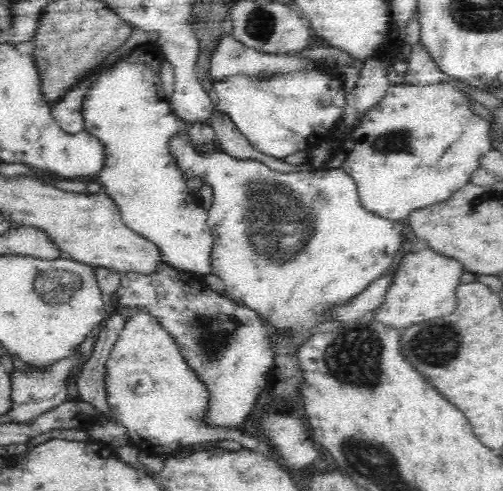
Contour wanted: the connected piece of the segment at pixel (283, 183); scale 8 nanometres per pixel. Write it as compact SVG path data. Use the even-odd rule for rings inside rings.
M188 134L173 138L171 149L186 179L201 177L205 184L213 187L214 198L208 209L208 227L214 237L212 273L221 278L224 294L234 302L250 307L265 317L264 321L284 333L276 343L278 350L266 386L273 399L282 399L297 408L297 389L301 385L301 372L295 358L297 345L313 335L314 328L325 321L325 311L329 307L347 303L395 265L403 252L403 222L385 219L365 209L360 202L356 181L340 167L319 167L291 173L275 171L261 162L235 159L221 149L207 156L195 149Z

